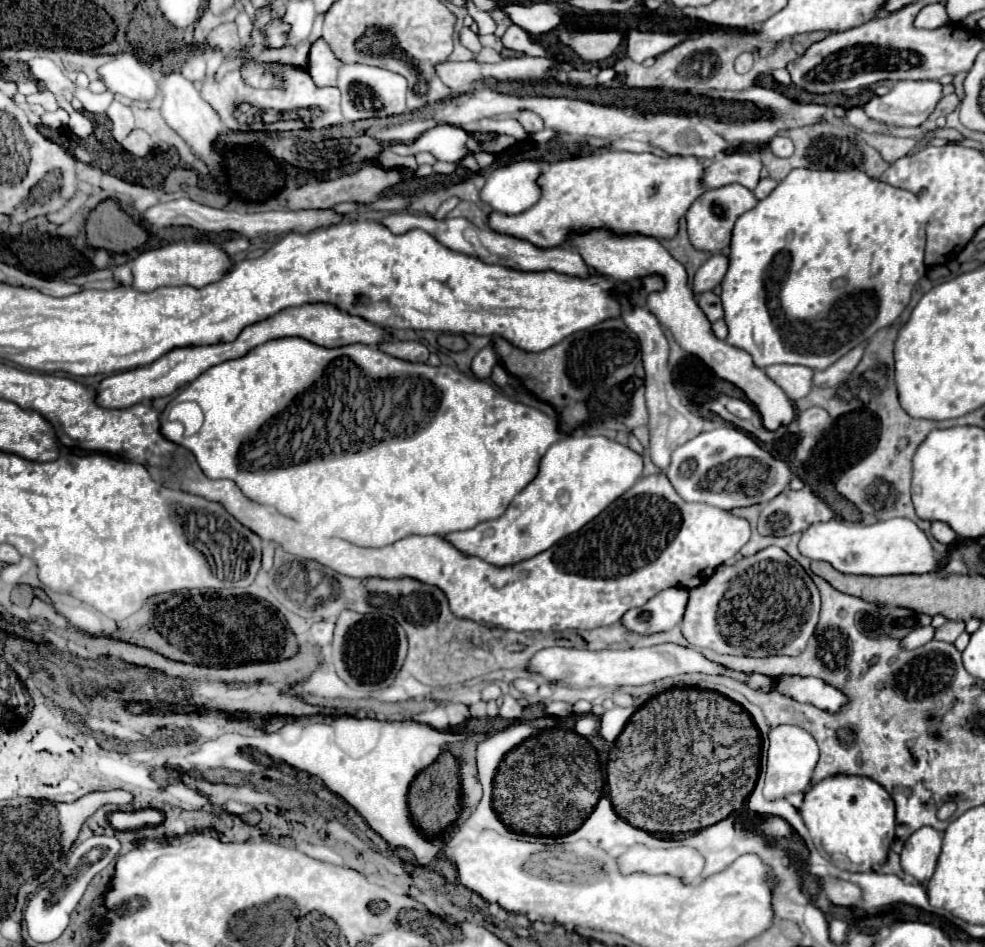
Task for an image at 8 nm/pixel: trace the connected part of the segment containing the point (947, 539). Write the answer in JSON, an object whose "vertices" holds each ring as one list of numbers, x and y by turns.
{"vertices":[[931,522,931,534,935,536,935,540,939,540,941,544,947,544,947,546,957,542,957,534,945,522]]}

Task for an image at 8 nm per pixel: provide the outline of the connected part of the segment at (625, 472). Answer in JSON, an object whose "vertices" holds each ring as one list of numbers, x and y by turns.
{"vertices":[[565,436,555,442,539,462,537,476,517,496,515,504,497,520,487,520,471,530,443,536,465,556,477,556,495,566,519,564,551,548,561,538,581,530,613,500,625,494,641,476,643,458,631,448,605,436]]}

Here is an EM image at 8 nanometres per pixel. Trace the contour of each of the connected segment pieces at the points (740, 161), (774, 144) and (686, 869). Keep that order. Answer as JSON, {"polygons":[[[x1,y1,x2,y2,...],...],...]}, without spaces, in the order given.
{"polygons":[[[747,152,723,154,705,164,701,184,705,190,711,190,711,188,737,182,749,190,755,190,759,182,759,172,761,172,759,156,747,154]],[[775,136,769,144,769,148,773,150,775,156,779,158,787,158,793,154,793,142,787,138,787,136]],[[643,844,631,846,619,860,623,874,647,872,647,874,671,874,693,884,701,880,705,858,701,852,689,846,677,848,647,848]]]}

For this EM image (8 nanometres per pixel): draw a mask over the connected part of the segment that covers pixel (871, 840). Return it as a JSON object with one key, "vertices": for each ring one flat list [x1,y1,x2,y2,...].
{"vertices":[[829,776,805,792,799,808,817,848,841,870,865,872,885,862,887,848,895,838,895,804,875,780,865,776]]}

